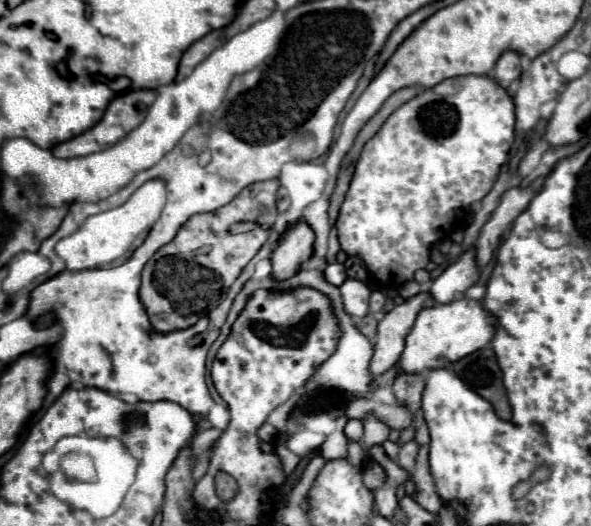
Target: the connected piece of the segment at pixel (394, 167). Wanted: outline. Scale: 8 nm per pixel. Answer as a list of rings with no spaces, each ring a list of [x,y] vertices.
[[[463,75],[463,77],[451,77],[451,79],[445,79],[443,83],[431,87],[431,89],[425,89],[421,91],[415,99],[407,101],[405,105],[401,105],[397,111],[391,113],[391,117],[383,123],[383,127],[379,129],[379,133],[367,141],[367,145],[363,147],[361,155],[359,155],[359,161],[355,165],[355,173],[353,173],[353,179],[351,179],[351,185],[349,185],[349,191],[347,191],[347,197],[341,205],[341,211],[339,211],[339,217],[337,217],[337,237],[339,237],[339,243],[341,243],[341,249],[351,255],[351,257],[357,257],[365,263],[365,267],[369,269],[369,273],[373,273],[385,287],[389,289],[401,289],[407,281],[413,281],[413,275],[417,269],[425,269],[427,263],[429,263],[429,251],[431,251],[431,245],[435,241],[439,241],[441,233],[445,227],[449,227],[455,219],[459,219],[461,215],[465,215],[473,203],[481,201],[493,187],[501,167],[507,163],[509,159],[509,149],[513,145],[513,129],[515,129],[515,105],[513,105],[513,99],[507,95],[505,89],[501,89],[495,79],[487,77],[487,75]]]

